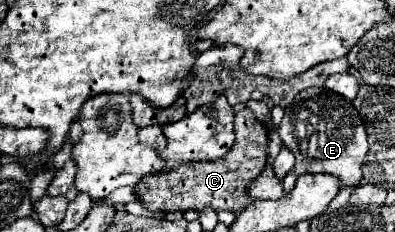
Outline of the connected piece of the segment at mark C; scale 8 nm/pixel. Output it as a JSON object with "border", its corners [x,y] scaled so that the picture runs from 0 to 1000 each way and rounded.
{"border":[[[610,470],[595,496],[595,616],[580,659],[549,694],[509,694],[509,703],[463,703],[443,737],[397,746],[357,772],[347,789],[342,832],[357,875],[382,909],[590,909],[605,918],[646,858],[630,841],[630,797],[661,754],[676,711],[676,591],[681,547],[661,530],[630,470]]]}

